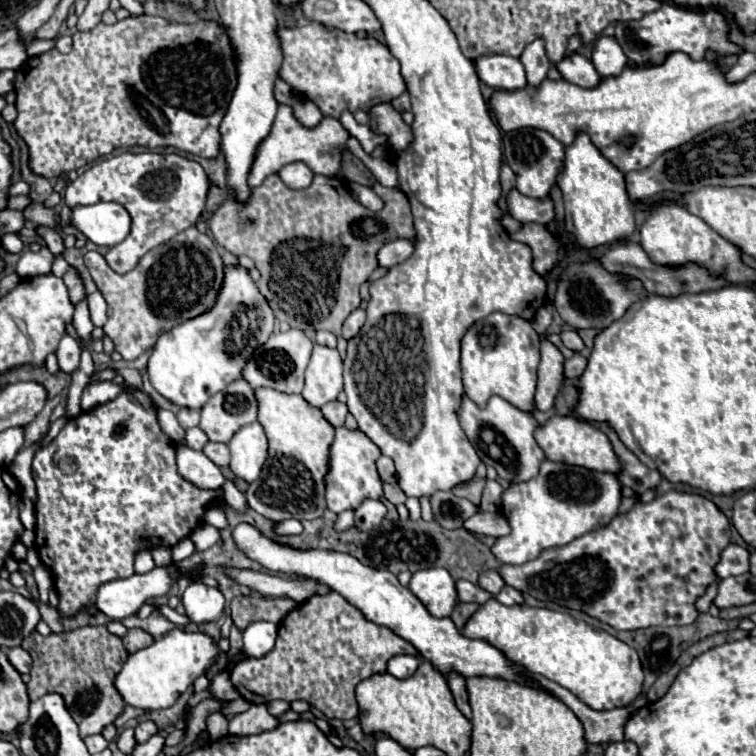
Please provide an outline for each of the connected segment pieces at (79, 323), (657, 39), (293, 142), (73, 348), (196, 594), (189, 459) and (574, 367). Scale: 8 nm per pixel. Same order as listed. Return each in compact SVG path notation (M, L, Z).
M82 300L80 304L76 304L76 312L74 312L74 318L72 318L72 326L76 328L78 336L90 340L90 332L92 332L92 328L94 328L94 324L92 324L92 320L90 320L86 300Z
M664 2L658 10L646 14L638 22L618 22L616 24L616 38L620 46L624 48L624 54L632 64L660 64L668 52L686 52L694 60L702 60L704 52L710 48L718 52L720 56L726 54L736 54L740 48L726 38L728 26L724 16L718 10L708 10L708 12L694 12L676 4Z
M280 104L272 132L268 134L268 140L264 140L264 144L260 144L260 152L256 154L256 164L252 166L252 176L248 178L248 184L252 184L252 188L256 188L262 184L262 180L268 174L278 172L282 166L290 164L290 162L298 162L298 160L306 162L314 170L314 174L336 176L342 166L342 154L346 150L348 138L350 138L350 132L342 126L340 120L336 120L332 116L322 118L320 124L314 128L306 128L294 118L290 106Z
M64 336L64 338L60 340L58 350L56 350L60 370L62 370L62 372L66 372L66 374L76 372L76 370L78 370L78 366L80 366L80 354L82 354L80 344L78 344L72 336Z
M190 582L182 596L182 604L186 608L186 614L192 618L192 622L214 622L224 612L224 596L220 590L210 588L200 582Z
M178 446L176 460L180 476L198 488L220 488L226 482L220 468L200 450Z
M576 352L574 358L566 360L566 364L564 364L564 374L570 376L570 378L580 378L580 374L582 374L584 368L586 368L586 364L588 364L588 360Z

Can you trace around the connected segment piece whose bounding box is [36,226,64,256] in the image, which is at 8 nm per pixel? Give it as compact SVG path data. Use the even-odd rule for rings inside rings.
M36 226L36 232L38 232L38 236L44 238L46 246L52 250L52 254L60 256L64 252L64 240L62 240L62 236L56 230L46 228L46 226Z

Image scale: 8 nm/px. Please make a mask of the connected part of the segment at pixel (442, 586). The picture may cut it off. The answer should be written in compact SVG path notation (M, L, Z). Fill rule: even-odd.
M426 568L424 572L416 572L408 588L436 618L448 618L458 604L456 582L444 568Z

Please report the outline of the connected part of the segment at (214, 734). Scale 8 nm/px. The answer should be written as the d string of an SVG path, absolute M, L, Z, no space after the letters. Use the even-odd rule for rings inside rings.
M212 712L206 718L206 728L210 732L210 740L218 740L228 734L228 720L220 712Z

